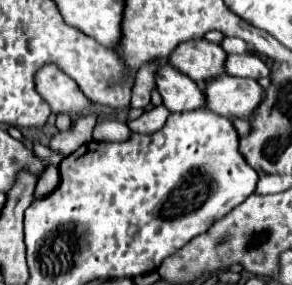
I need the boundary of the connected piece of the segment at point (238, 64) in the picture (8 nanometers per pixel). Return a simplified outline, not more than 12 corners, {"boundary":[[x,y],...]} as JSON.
{"boundary":[[255,54],[227,56],[227,74],[269,76],[269,66]]}

